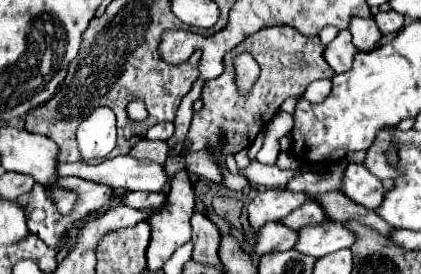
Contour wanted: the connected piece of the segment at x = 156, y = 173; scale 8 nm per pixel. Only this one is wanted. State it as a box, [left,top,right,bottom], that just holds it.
[59,155,167,191]

